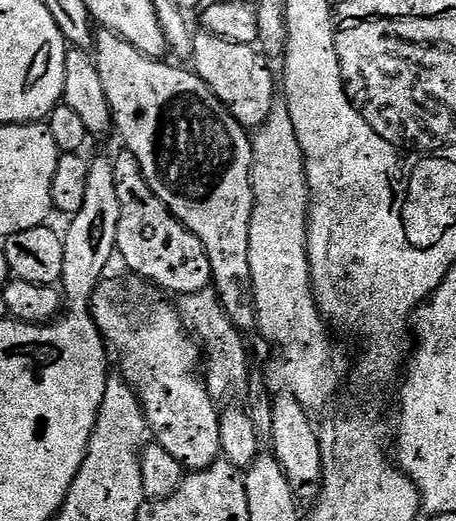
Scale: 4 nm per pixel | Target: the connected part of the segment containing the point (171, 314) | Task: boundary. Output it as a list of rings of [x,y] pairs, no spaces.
[[[102,280],[93,292],[91,312],[101,332],[101,338],[111,350],[116,364],[117,361],[121,364],[120,376],[133,388],[138,401],[141,402],[141,410],[145,412],[147,429],[152,440],[161,445],[163,451],[175,455],[175,459],[180,461],[186,470],[200,471],[211,467],[211,463],[221,457],[219,427],[222,414],[219,409],[217,413],[218,404],[209,394],[202,374],[197,374],[197,368],[202,368],[203,365],[203,353],[198,342],[191,336],[176,304],[149,301],[147,294],[140,293],[137,289],[124,289],[119,282],[109,280]]]

